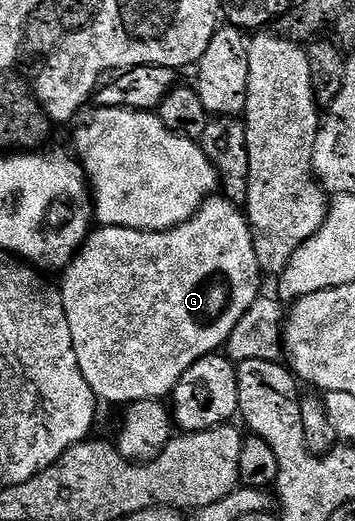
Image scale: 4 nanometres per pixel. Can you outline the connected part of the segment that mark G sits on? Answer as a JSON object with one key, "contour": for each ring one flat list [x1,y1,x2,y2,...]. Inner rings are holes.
{"contour":[[214,194,204,200,201,208,187,222,170,228,167,232,144,232,130,228,107,228,97,226,85,239,85,244,77,251,73,261,63,270,65,276,59,280,63,310,67,314,67,326,71,326,71,342,75,342,75,358,79,358,79,370,83,370,83,378,87,378,87,386,97,395,98,401,109,404,128,406,140,400,164,401,176,388,177,383,199,362,204,356,214,355,218,350,224,349,231,338,231,330,239,326,239,318,251,310,251,306,262,295,261,280,263,273,259,262,255,258,253,245,253,230,249,227,248,219,238,205,226,200,224,195]]}

